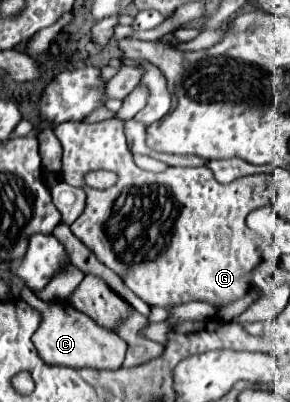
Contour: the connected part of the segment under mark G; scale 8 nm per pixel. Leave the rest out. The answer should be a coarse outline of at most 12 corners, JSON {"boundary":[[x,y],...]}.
{"boundary":[[125,121],[61,123],[75,235],[147,305],[245,297],[267,175],[149,173]]}

